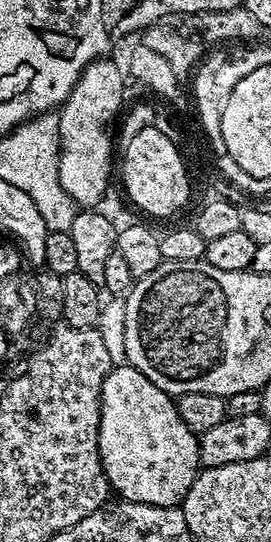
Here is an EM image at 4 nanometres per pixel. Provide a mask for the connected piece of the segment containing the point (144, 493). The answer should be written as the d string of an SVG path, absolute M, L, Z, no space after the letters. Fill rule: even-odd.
M113 366L100 390L100 461L109 488L129 503L149 503L155 507L183 504L190 485L194 485L200 466L200 445L178 417L173 396L154 385L138 369Z

